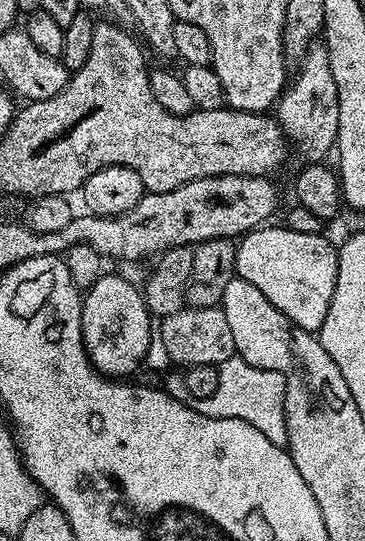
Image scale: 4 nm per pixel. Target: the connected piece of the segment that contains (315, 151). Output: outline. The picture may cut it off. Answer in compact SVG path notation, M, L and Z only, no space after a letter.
M316 43L309 46L307 54L298 62L299 70L294 70L289 84L284 88L277 102L277 120L288 142L295 145L307 156L311 163L324 160L327 152L336 148L339 140L341 107L337 95L337 83L333 79L333 67L329 67L326 44Z

